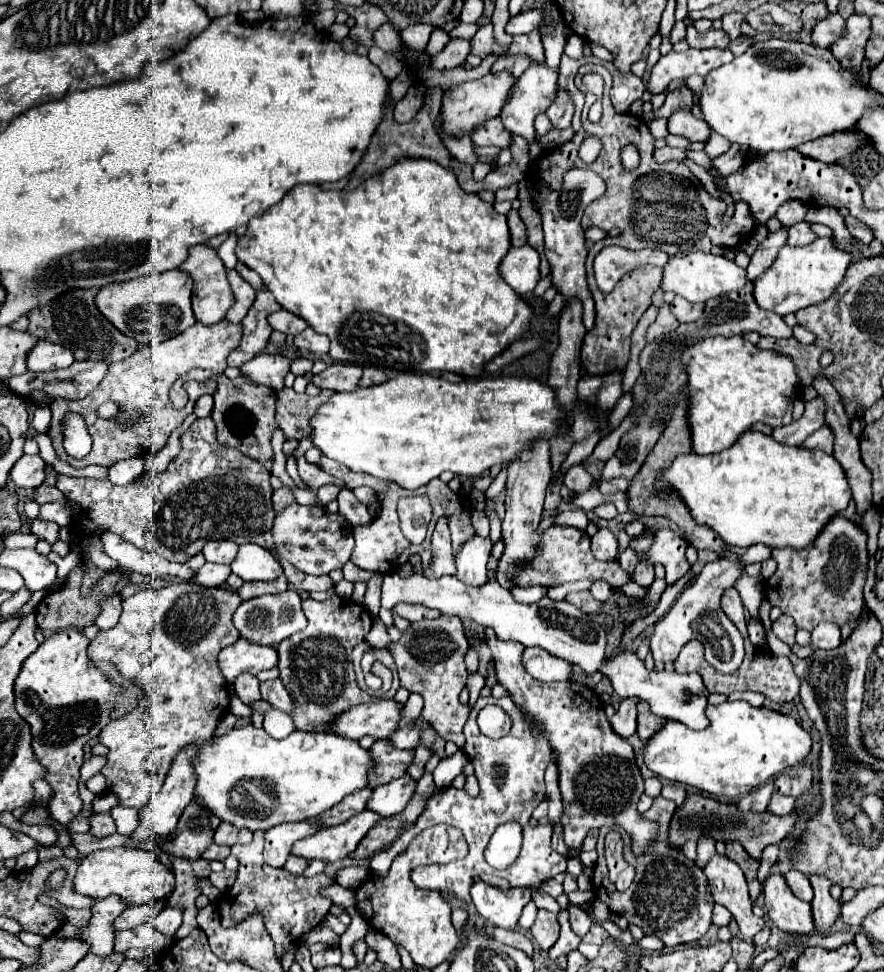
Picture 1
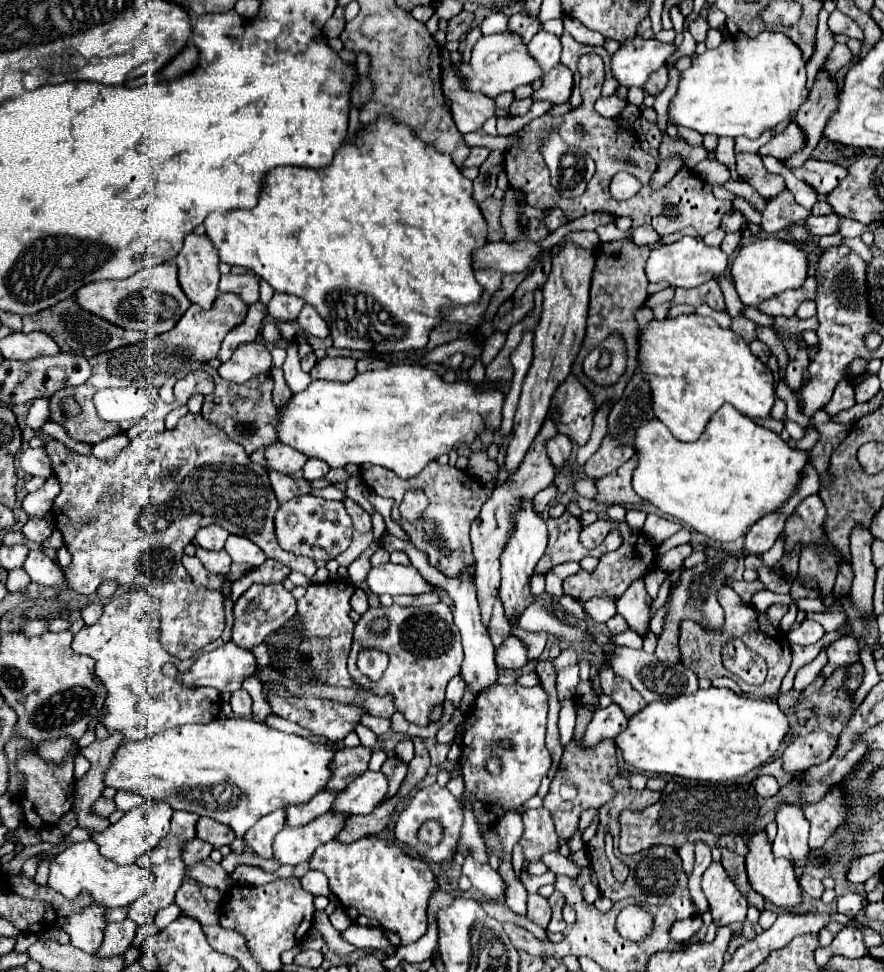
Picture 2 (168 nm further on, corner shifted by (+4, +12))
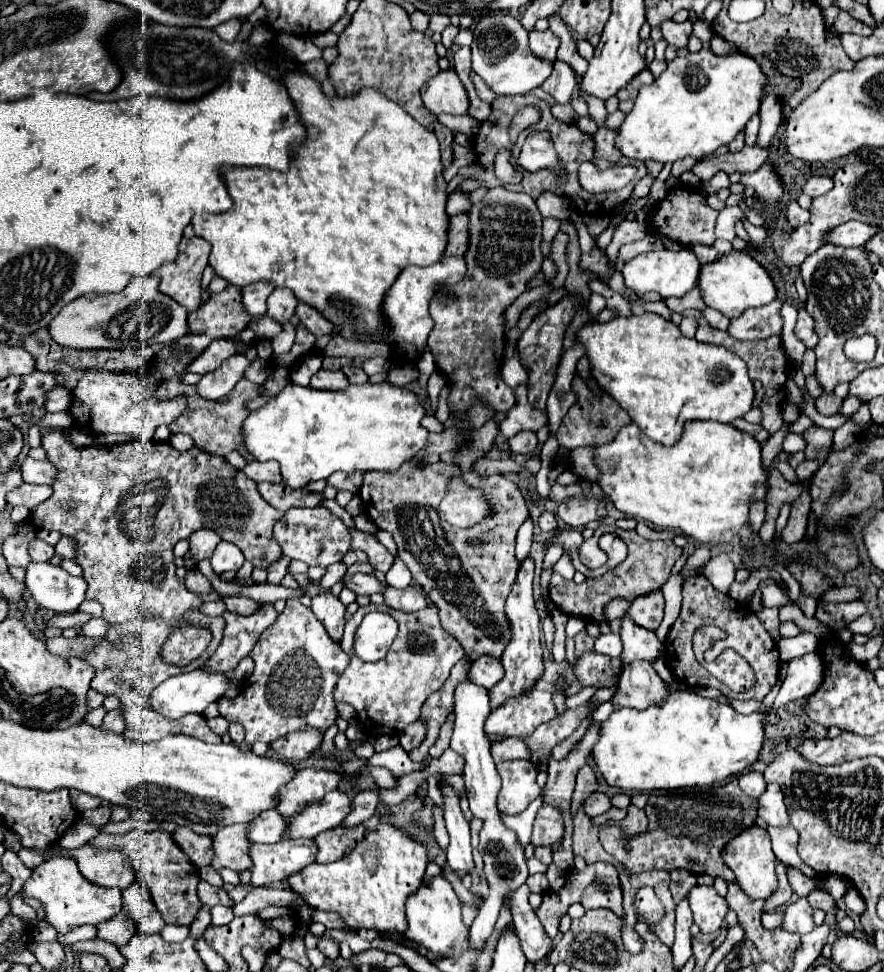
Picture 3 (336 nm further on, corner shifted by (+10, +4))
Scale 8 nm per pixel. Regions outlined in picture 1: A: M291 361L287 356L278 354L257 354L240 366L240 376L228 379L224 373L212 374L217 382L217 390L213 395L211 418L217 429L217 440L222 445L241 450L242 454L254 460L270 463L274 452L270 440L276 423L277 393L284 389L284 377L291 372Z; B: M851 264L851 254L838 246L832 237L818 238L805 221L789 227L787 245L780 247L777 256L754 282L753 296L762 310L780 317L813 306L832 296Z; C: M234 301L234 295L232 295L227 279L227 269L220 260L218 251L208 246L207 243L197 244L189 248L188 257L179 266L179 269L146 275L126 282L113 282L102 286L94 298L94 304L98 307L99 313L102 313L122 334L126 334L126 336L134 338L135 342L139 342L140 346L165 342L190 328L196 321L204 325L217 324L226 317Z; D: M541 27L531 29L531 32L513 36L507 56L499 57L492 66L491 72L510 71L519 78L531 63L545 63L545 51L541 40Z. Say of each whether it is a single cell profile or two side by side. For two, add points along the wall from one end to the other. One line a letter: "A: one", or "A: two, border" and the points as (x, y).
A: two, border (240, 376), (243, 376), (255, 385), (263, 384), (268, 386), (276, 393)
B: two, border (818, 238), (804, 245), (787, 245)
C: two, border (179, 269), (185, 271), (192, 280), (190, 305), (192, 313), (197, 320)
D: two, border (507, 55), (512, 52), (523, 53), (531, 62)

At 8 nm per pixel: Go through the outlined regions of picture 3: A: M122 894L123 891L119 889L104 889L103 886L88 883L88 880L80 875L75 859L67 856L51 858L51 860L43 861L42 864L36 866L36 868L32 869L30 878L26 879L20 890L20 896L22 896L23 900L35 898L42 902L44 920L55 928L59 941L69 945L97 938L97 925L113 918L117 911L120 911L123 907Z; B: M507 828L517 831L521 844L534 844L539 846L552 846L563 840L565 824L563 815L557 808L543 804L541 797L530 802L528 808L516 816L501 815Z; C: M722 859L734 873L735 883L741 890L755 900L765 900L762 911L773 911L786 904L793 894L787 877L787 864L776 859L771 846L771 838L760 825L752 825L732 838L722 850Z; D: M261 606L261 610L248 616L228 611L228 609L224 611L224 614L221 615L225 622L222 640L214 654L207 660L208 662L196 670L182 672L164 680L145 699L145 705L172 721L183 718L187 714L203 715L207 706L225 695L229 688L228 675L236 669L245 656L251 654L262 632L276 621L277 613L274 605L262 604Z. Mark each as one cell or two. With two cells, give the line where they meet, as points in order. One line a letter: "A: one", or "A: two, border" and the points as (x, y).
A: two, border (96, 926), (90, 924), (77, 925), (69, 932), (59, 936)
B: two, border (543, 805), (536, 811), (533, 819), (530, 832), (531, 841)
C: two, border (779, 862), (775, 866), (775, 889), (764, 899)
D: two, border (198, 669), (202, 669), (205, 672), (223, 672), (227, 675)

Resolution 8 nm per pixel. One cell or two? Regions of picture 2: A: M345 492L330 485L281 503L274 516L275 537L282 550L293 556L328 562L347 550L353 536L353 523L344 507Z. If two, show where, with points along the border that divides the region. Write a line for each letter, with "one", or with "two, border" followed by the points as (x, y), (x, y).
A: two, border (308, 493), (325, 498), (342, 501)

